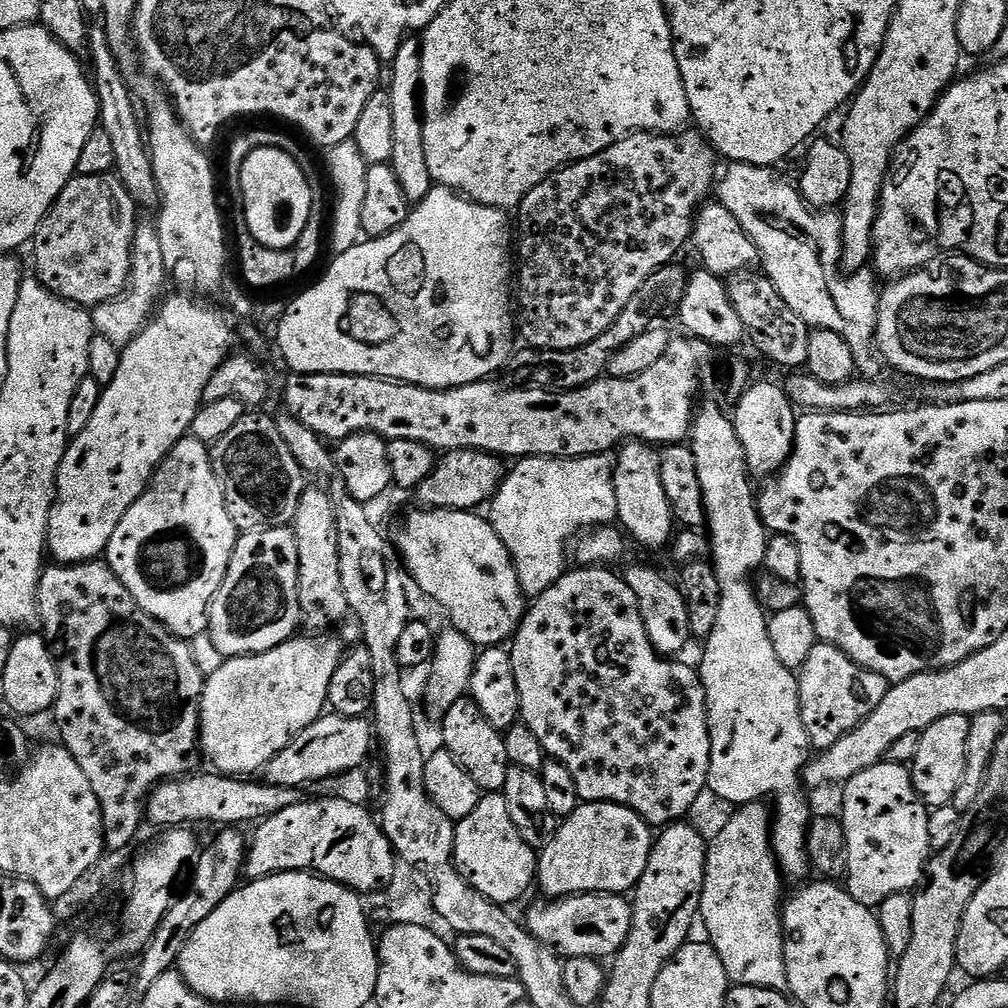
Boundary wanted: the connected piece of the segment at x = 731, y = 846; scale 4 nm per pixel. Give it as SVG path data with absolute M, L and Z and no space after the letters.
M761 801L739 805L719 836L709 841L706 870L703 876L699 919L704 924L707 941L722 959L732 984L762 986L785 993L788 979L785 972L782 917L782 874L771 848L771 817Z

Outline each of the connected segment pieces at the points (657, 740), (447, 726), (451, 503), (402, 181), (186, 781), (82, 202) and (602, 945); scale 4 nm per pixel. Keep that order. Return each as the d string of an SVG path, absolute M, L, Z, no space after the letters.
M576 566L572 572L565 571L563 576L535 597L527 605L520 627L516 629L510 640L512 665L514 666L514 682L518 686L520 699L520 720L534 732L540 740L545 753L558 761L566 770L570 770L570 778L574 778L574 786L578 786L581 801L599 802L602 804L621 804L634 810L653 829L660 830L669 824L683 821L704 789L708 787L708 771L710 770L710 730L708 729L708 707L706 694L700 681L699 671L688 664L676 664L675 659L665 658L656 651L646 634L646 626L642 622L642 614L638 610L638 598L634 598L634 590L626 586L623 575L616 576L604 566Z
M461 698L458 702L454 702L454 706L450 706L450 710L446 710L442 727L444 727L443 751L450 753L458 762L458 766L462 766L462 770L466 770L466 774L470 774L474 782L478 782L481 793L503 792L510 767L504 741L505 733L490 726L482 710L478 710L478 706L470 698Z
M463 448L457 452L446 452L439 457L432 475L427 476L414 490L417 505L429 508L449 508L455 512L467 512L479 509L479 504L487 505L495 496L501 480L506 475L506 468L501 457L490 452L475 452Z
M406 38L398 46L397 54L390 63L392 77L387 77L386 91L389 94L391 117L393 118L393 137L389 161L394 170L394 178L402 188L402 194L409 205L420 203L434 187L430 166L426 166L426 142L424 141L424 121L422 119L422 89L420 87L420 45L416 38Z
M208 770L205 776L189 774L175 780L162 780L148 794L146 801L146 820L150 825L157 824L160 830L196 826L213 820L216 826L249 826L294 806L302 799L301 793L294 788L279 788L267 782L255 784L252 778L237 778L217 774Z
M73 176L72 180L58 194L52 209L42 218L31 245L32 256L36 259L35 279L46 286L58 298L69 300L86 309L94 309L102 302L110 302L120 295L128 285L132 239L138 223L138 206L130 198L126 186L119 176Z
M593 892L582 896L552 898L548 904L536 904L528 912L526 927L534 938L538 938L548 948L553 948L561 957L595 956L597 958L615 957L622 950L632 925L632 906L623 895L610 892Z

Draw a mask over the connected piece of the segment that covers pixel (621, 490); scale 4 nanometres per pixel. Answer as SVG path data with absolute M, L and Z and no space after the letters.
M643 442L625 443L615 453L612 481L614 498L618 498L616 520L619 527L644 548L660 548L664 543L667 545L674 536L674 517L670 498L666 498L666 486L662 486L657 449Z

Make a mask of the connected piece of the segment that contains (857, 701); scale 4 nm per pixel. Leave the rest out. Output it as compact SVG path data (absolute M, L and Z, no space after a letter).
M818 642L814 650L810 650L810 658L806 658L804 665L798 669L798 679L802 726L806 726L809 745L816 750L834 746L838 738L850 734L854 726L874 714L878 702L886 698L890 687L886 678L856 664L842 649L823 642Z

